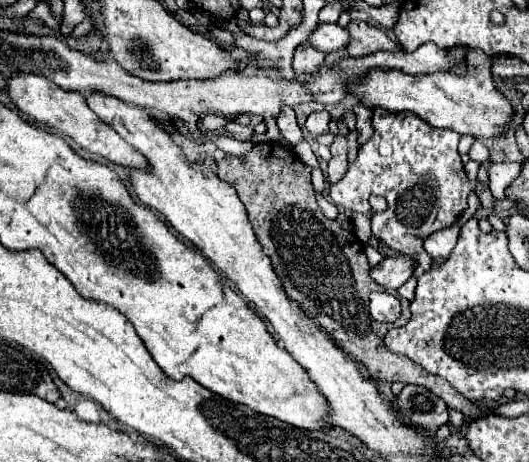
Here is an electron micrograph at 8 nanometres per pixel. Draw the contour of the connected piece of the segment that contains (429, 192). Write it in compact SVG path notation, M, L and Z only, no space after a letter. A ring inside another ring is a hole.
M376 107L374 109L374 135L360 147L358 157L350 163L344 179L330 187L330 197L336 205L352 209L356 213L370 215L372 233L388 247L414 255L420 268L413 274L419 278L431 267L432 259L424 251L422 243L434 231L452 225L468 207L468 193L476 191L482 207L492 207L494 197L488 187L478 181L468 181L464 165L458 153L460 135L450 129L436 129L414 113L394 113ZM370 195L386 199L388 209L376 213L370 209Z

